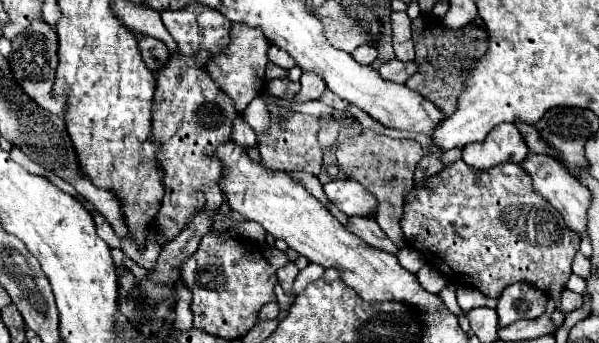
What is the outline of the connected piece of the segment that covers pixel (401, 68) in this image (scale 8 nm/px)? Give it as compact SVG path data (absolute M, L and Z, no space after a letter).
M390 60L390 62L382 64L380 70L378 70L378 74L384 80L398 82L398 84L404 84L416 72L418 72L418 64L416 62L400 62L400 60Z

